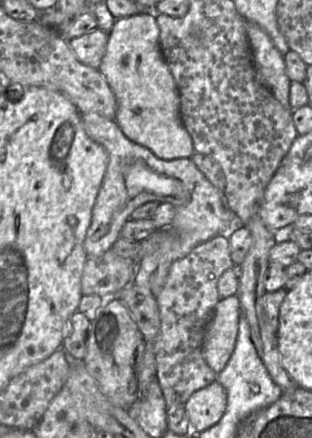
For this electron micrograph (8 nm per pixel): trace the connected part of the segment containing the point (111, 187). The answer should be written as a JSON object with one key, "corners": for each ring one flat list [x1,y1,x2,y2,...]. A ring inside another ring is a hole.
{"corners":[[97,113,81,114,81,121,87,135,108,154,107,169,84,240,88,258,100,256,112,247,120,237,123,225,139,206,147,202,172,204,175,216,168,228,175,232,176,239,166,253,153,253,141,259,131,282,148,288,157,297,173,262,188,255,198,244,218,235,227,235,236,226,244,226,226,205,223,193,199,171,191,157,160,159,149,149,129,140,116,120,107,119]]}

